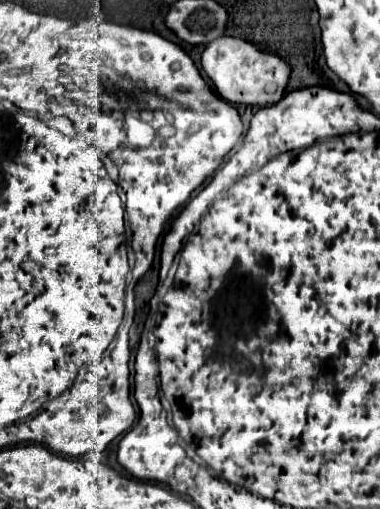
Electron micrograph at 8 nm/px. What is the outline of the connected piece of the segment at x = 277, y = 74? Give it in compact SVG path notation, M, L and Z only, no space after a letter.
M232 36L216 38L206 46L206 50L202 52L202 68L212 80L216 92L224 100L232 104L260 104L260 106L278 102L292 74L292 66L284 62L280 56L262 52L254 44Z

